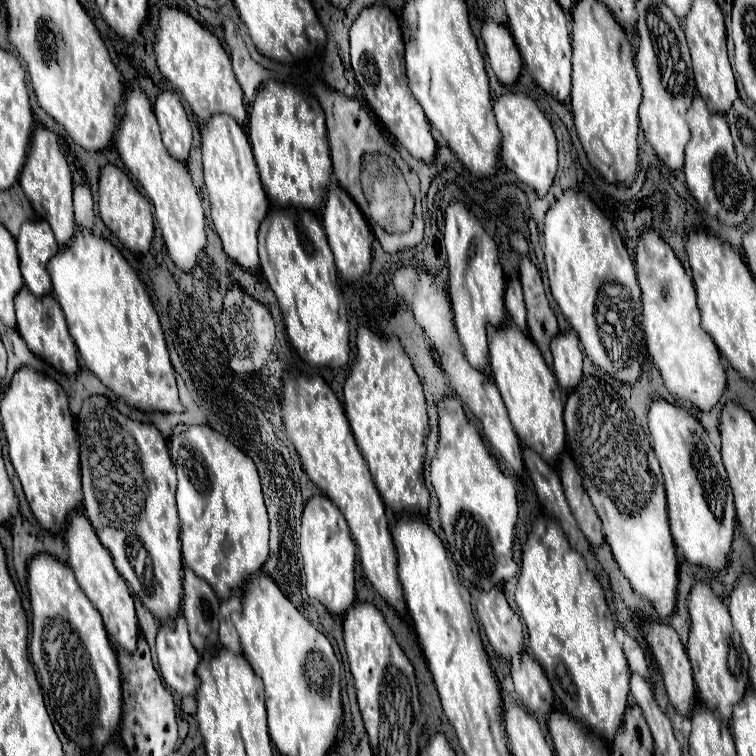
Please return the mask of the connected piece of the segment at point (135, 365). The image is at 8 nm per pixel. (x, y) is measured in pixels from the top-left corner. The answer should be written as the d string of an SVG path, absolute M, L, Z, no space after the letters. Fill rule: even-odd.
M77 228L71 244L67 248L61 248L57 256L51 258L47 270L53 280L53 294L65 312L69 334L73 336L85 366L117 398L123 398L129 406L141 412L183 412L177 396L175 370L169 360L159 316L151 304L149 294L145 292L145 286L121 256L121 252L101 236L93 236L91 230Z

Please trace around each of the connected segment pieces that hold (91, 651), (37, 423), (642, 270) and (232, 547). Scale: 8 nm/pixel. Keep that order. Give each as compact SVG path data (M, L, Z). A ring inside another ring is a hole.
M45 552L37 554L29 562L27 584L29 584L29 600L31 600L31 614L33 614L29 654L41 678L45 704L53 712L55 720L59 722L59 726L63 728L69 740L73 740L85 752L99 752L117 730L121 722L121 704L123 704L117 654L111 648L101 616L95 610L95 606L87 600L87 596L83 596L83 590L79 588L71 568L55 560L51 554L45 554Z
M21 368L13 374L9 390L1 398L1 422L9 446L9 460L21 480L25 498L35 520L59 534L69 512L81 504L79 446L73 416L63 388L33 368Z
M653 230L645 232L639 238L635 268L643 292L641 302L645 346L653 364L661 372L667 392L675 398L689 400L703 412L709 412L719 402L727 376L715 342L701 328L701 316L691 278L687 276L683 264L677 260L669 244L665 244Z
M205 424L177 426L169 438L169 450L179 480L183 562L207 580L219 598L229 598L231 590L245 582L241 576L255 574L269 556L269 518L257 468L233 442ZM223 542L229 544L229 552L223 552Z

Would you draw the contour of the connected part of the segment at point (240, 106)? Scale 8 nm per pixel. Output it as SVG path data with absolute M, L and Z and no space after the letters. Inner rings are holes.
M163 8L159 32L155 38L155 56L157 68L171 86L181 92L181 96L191 106L191 112L207 122L213 114L229 114L237 120L237 124L245 124L247 110L243 102L243 90L235 80L231 60L223 50L217 36L205 30L197 20L177 8Z

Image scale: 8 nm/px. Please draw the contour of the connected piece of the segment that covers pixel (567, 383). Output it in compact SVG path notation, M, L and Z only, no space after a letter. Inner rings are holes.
M575 332L559 334L551 342L551 354L553 354L553 374L561 388L575 388L581 380L581 364L583 364L583 352L579 348L579 340Z

